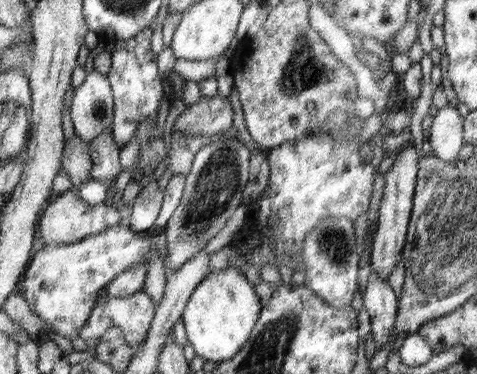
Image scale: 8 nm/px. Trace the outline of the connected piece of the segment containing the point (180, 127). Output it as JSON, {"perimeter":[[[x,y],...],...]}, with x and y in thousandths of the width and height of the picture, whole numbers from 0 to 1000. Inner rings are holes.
{"perimeter":[[[457,246],[447,262],[394,283],[361,332],[363,358],[390,364],[455,366],[470,361],[486,337],[488,289],[478,262]]]}

